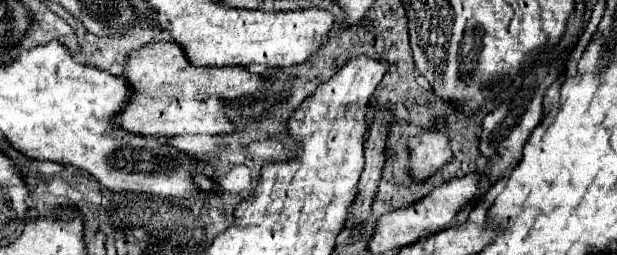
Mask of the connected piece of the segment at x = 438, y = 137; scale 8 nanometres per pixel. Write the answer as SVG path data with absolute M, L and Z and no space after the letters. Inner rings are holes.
M442 121L436 131L428 131L420 137L412 137L410 145L410 173L414 181L424 181L452 159L448 139Z

